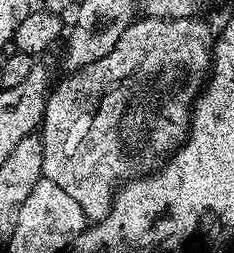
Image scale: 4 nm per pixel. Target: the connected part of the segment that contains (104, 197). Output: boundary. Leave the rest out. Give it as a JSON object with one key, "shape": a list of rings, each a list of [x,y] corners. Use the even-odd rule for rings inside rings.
{"shape":[[[159,17],[131,21],[124,35],[120,35],[120,43],[116,43],[116,47],[112,47],[104,59],[96,59],[96,63],[88,63],[88,67],[73,70],[66,75],[70,77],[64,78],[59,85],[57,82],[48,93],[46,113],[40,126],[42,176],[69,194],[86,218],[94,223],[105,219],[120,182],[137,174],[141,161],[152,160],[154,153],[165,154],[185,138],[192,113],[188,105],[182,102],[182,84],[189,73],[205,74],[212,65],[216,37],[213,32],[210,34],[209,27],[202,19]]]}

